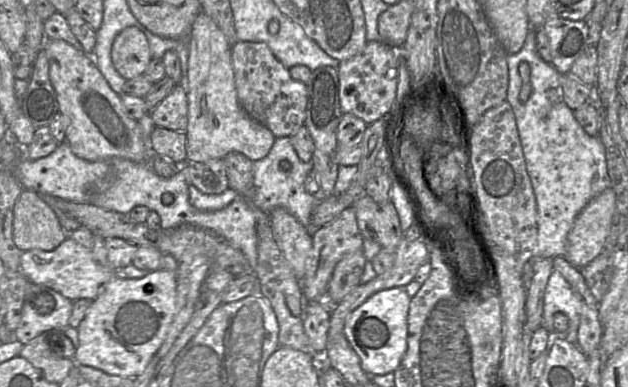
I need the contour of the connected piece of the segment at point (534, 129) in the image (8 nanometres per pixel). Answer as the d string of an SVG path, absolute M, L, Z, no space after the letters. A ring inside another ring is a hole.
M528 29L522 48L515 54L507 55L508 88L506 95L506 101L514 112L527 172L536 198L538 234L533 256L528 261L532 262L532 268L536 262L542 259L566 256L567 237L576 217L593 198L611 187L607 173L605 148L598 135L588 135L575 119L574 111L563 101L552 104L546 96L548 89L560 90L561 74L538 55L534 32L533 29ZM522 62L529 65L529 83L531 84L531 93L524 103L519 100L519 92L523 85L519 72L519 65Z

